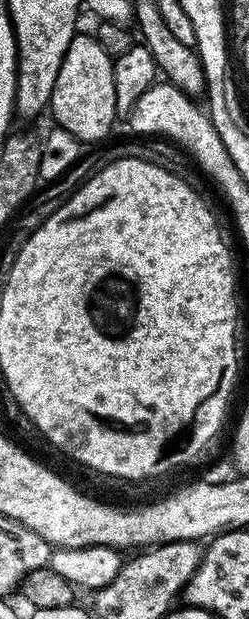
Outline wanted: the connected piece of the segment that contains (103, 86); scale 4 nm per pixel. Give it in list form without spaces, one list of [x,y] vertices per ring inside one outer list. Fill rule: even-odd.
[[[78,34],[66,50],[66,58],[62,58],[62,70],[58,70],[58,82],[54,82],[50,116],[56,119],[53,120],[55,127],[64,128],[85,145],[106,139],[118,119],[112,62],[113,57],[102,50],[95,35]]]

